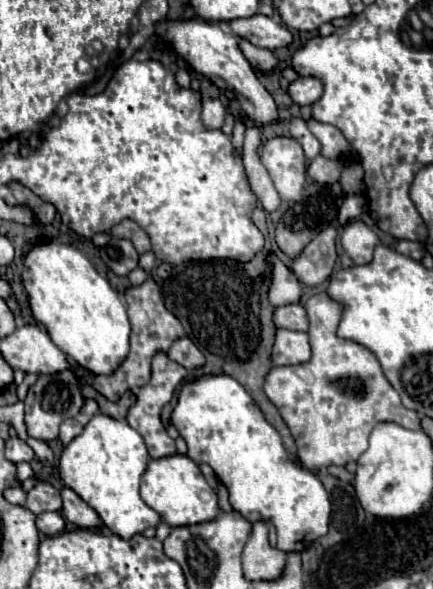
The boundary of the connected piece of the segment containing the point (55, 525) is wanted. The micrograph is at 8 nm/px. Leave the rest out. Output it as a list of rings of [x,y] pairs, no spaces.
[[[44,512],[44,514],[36,516],[36,526],[46,536],[54,536],[54,534],[64,532],[66,522],[64,522],[64,516],[60,512]]]

